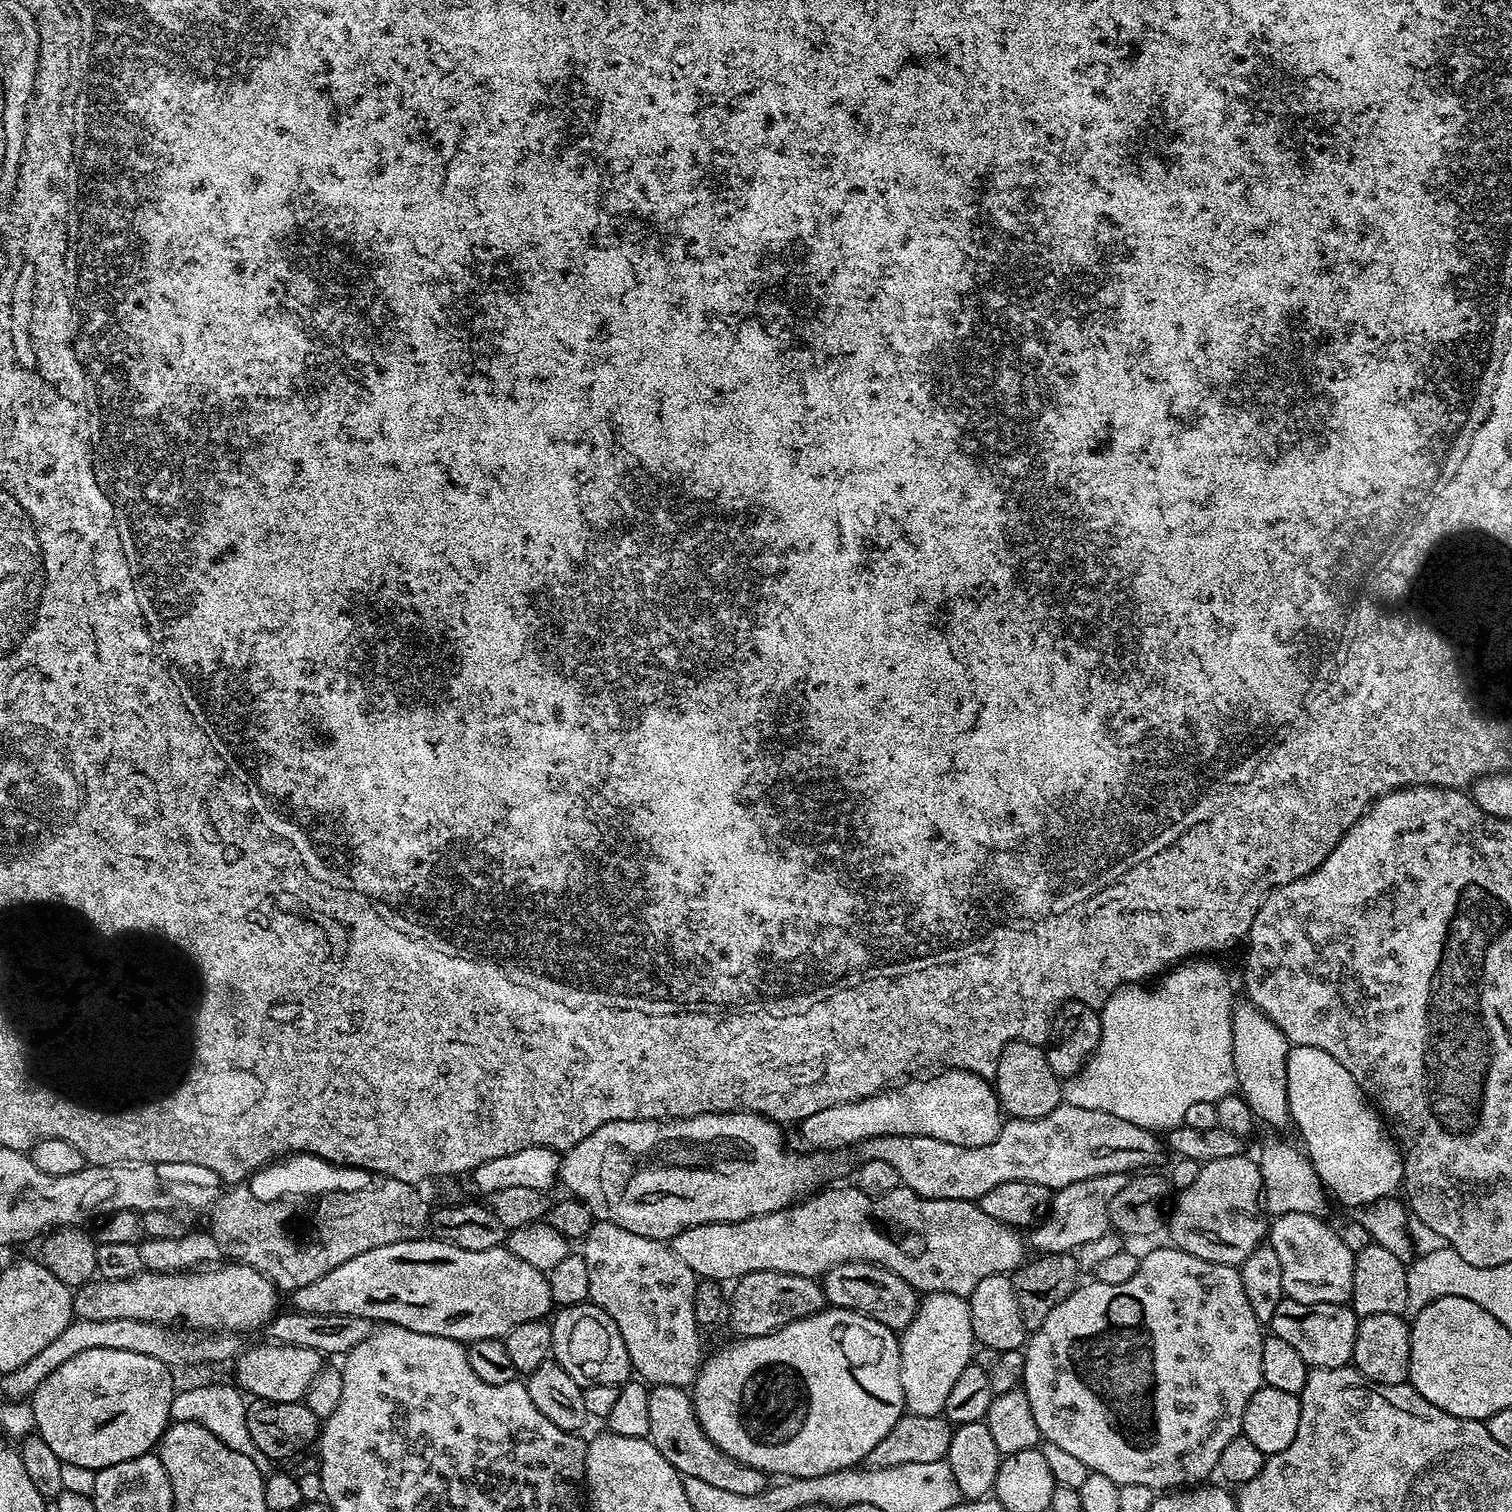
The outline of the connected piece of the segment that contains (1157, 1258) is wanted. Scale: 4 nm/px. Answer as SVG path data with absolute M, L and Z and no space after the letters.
M1175 1246L1167 1247L1156 1248L1153 1252L1143 1253L1140 1256L1140 1265L1134 1274L1134 1278L1130 1278L1127 1282L1121 1282L1118 1286L1110 1286L1099 1282L1091 1282L1092 1284L1081 1283L1067 1298L1062 1302L1058 1302L1058 1306L1054 1306L1054 1310L1050 1310L1050 1314L1046 1317L1046 1322L1042 1322L1042 1326L1038 1331L1031 1333L1030 1339L1023 1349L1024 1378L1022 1391L1026 1394L1026 1398L1030 1398L1030 1410L1034 1410L1034 1422L1038 1422L1038 1430L1041 1437L1049 1444L1062 1446L1062 1450L1066 1450L1068 1453L1074 1454L1074 1458L1079 1458L1080 1461L1086 1462L1089 1472L1106 1474L1106 1478L1114 1478L1114 1482L1118 1485L1135 1482L1137 1486L1150 1486L1157 1490L1176 1490L1181 1486L1196 1486L1201 1482L1207 1481L1204 1479L1216 1472L1216 1463L1219 1456L1222 1455L1222 1450L1226 1450L1226 1445L1235 1436L1241 1435L1240 1427L1242 1426L1242 1414L1246 1414L1246 1402L1250 1402L1252 1395L1264 1384L1264 1379L1262 1378L1262 1342L1264 1341L1265 1333L1262 1331L1262 1325L1258 1322L1258 1318L1254 1318L1254 1310L1250 1310L1250 1302L1246 1299L1246 1289L1242 1286L1242 1278L1239 1271L1231 1264L1206 1262L1202 1258L1198 1258L1189 1252L1183 1252L1183 1250Z

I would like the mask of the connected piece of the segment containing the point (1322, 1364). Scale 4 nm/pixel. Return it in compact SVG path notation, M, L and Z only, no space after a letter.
M1285 1298L1274 1309L1270 1332L1294 1346L1309 1369L1342 1368L1352 1364L1357 1323L1356 1312L1348 1304L1307 1304Z

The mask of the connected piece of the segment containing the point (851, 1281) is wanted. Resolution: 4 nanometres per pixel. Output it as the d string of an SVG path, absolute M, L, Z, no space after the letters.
M861 1260L839 1264L825 1272L822 1277L824 1299L831 1307L849 1308L861 1312L864 1316L882 1322L882 1326L891 1328L900 1334L911 1324L918 1305L918 1293L898 1274L878 1264L867 1264Z

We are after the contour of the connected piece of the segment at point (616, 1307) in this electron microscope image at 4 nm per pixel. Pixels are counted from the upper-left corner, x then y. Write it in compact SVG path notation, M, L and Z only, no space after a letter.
M605 1220L593 1223L590 1234L582 1241L582 1255L586 1271L590 1274L588 1300L614 1318L622 1334L622 1342L626 1342L635 1375L652 1386L665 1384L687 1389L695 1384L702 1363L702 1332L694 1318L698 1278L690 1266L686 1266L686 1262L682 1262L682 1258L678 1258L678 1254L674 1254L665 1241L642 1238L642 1234L630 1234L630 1230L622 1230L622 1226L614 1226Z

